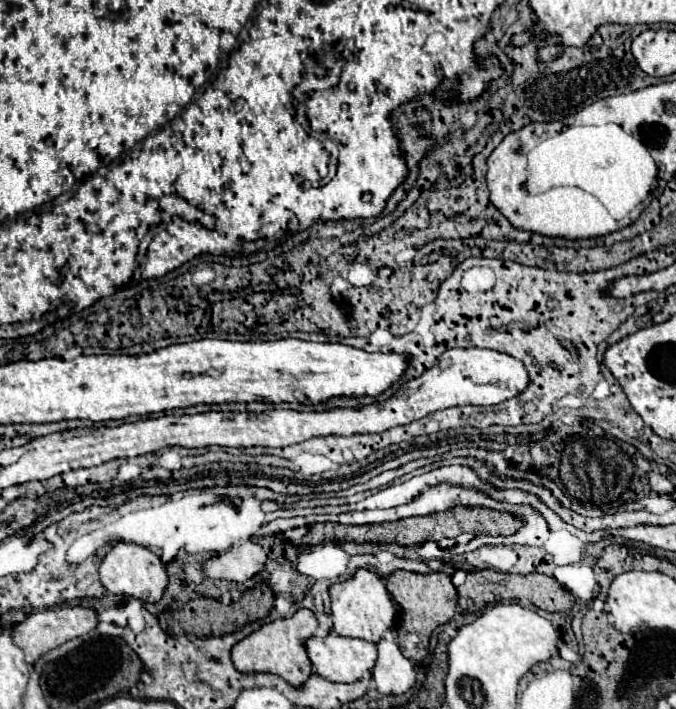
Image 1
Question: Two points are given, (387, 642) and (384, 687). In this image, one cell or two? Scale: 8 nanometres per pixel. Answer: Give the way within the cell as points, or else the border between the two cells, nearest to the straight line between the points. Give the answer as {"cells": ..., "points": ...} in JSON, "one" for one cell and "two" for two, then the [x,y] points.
{"cells":"one","points":[[387,665]]}

